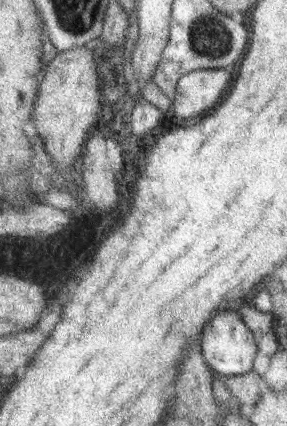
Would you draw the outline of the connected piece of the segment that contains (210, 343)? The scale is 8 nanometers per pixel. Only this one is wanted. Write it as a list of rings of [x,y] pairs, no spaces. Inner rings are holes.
[[[233,308],[219,309],[209,322],[205,323],[200,339],[202,354],[207,365],[221,377],[243,375],[253,371],[253,360],[259,353],[253,334],[243,323],[240,313]]]

